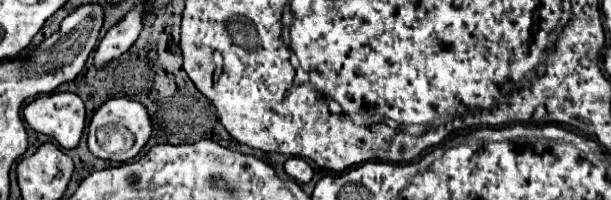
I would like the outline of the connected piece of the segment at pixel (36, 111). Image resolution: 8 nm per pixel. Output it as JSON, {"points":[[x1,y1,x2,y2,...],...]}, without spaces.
{"points":[[54,92,24,106,24,120,40,134,52,136,62,148,76,148,86,122,86,108,72,92]]}

